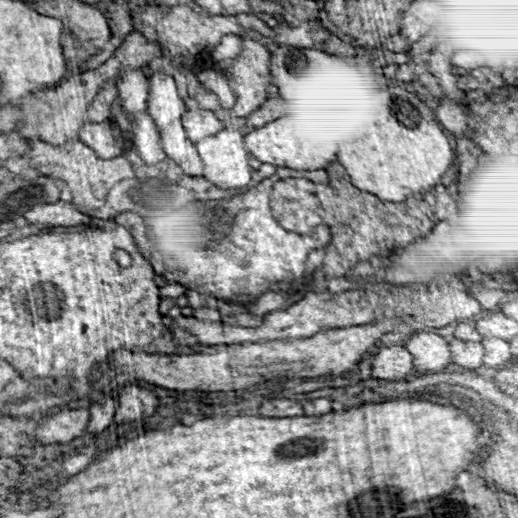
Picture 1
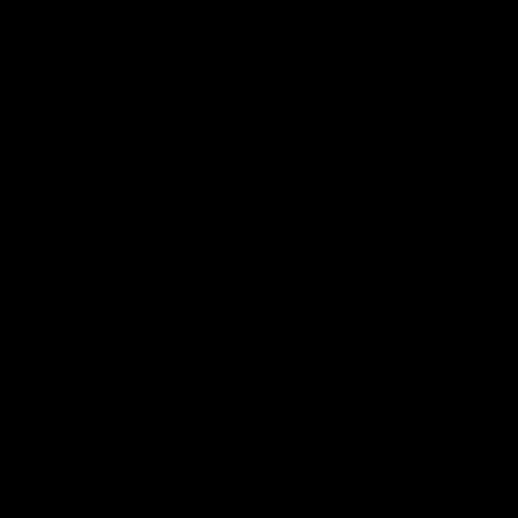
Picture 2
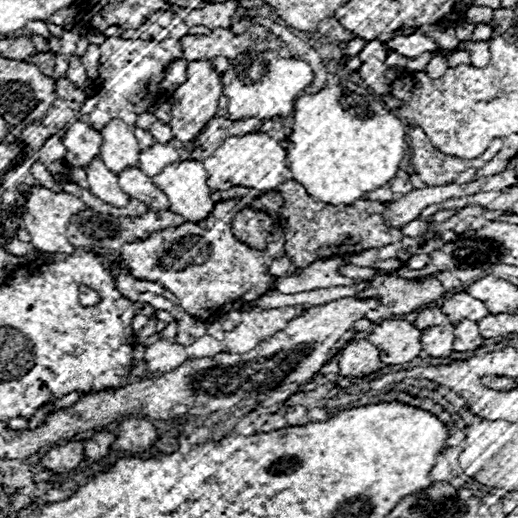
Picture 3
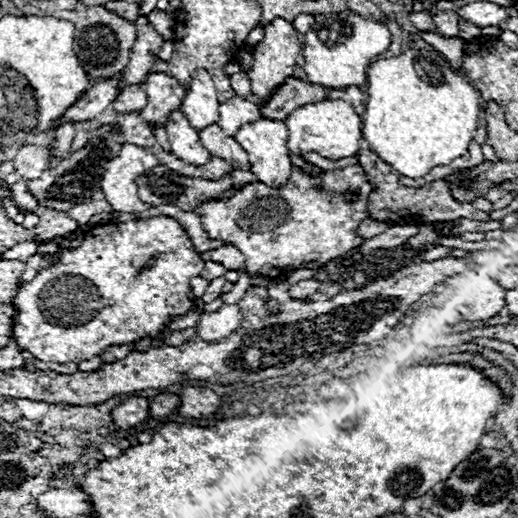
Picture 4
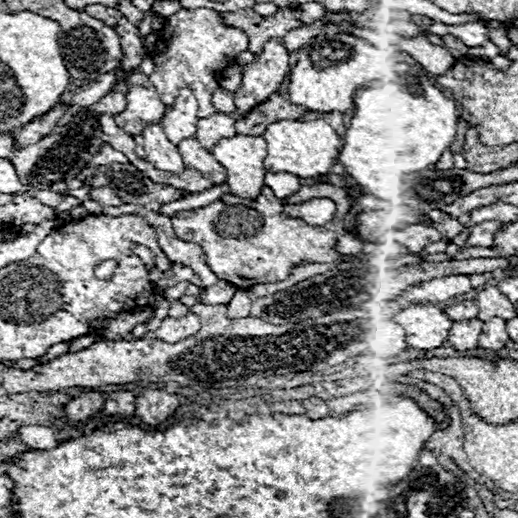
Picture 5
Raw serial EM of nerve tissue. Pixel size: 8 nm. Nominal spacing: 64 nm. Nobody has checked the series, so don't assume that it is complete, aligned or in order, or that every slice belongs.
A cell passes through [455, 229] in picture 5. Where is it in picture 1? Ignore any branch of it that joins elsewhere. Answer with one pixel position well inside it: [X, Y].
[354, 220]

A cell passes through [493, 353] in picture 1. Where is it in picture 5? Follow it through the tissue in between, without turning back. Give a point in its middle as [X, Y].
[494, 338]

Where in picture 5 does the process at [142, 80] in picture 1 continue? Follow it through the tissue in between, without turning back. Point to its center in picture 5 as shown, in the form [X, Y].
[142, 105]

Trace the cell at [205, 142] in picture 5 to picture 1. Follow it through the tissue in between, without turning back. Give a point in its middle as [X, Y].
[199, 123]

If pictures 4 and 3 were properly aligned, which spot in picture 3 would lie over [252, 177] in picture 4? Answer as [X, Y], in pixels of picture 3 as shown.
[177, 217]

